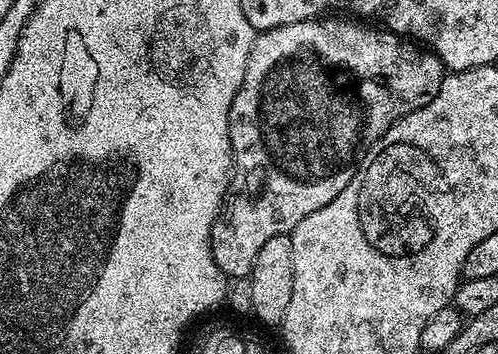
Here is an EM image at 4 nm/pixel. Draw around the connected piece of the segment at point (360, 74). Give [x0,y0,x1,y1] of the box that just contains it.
[209,18,443,277]

